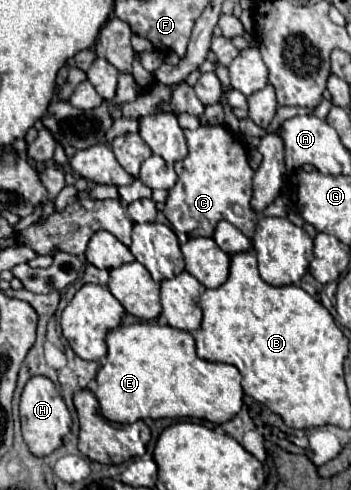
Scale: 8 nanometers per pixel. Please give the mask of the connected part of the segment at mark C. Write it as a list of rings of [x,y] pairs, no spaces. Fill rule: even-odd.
[[[222,124],[200,126],[198,130],[184,130],[188,142],[188,156],[176,162],[178,182],[168,190],[164,216],[176,232],[188,236],[212,236],[220,220],[234,224],[248,238],[254,236],[256,214],[250,208],[252,176],[246,146]]]

